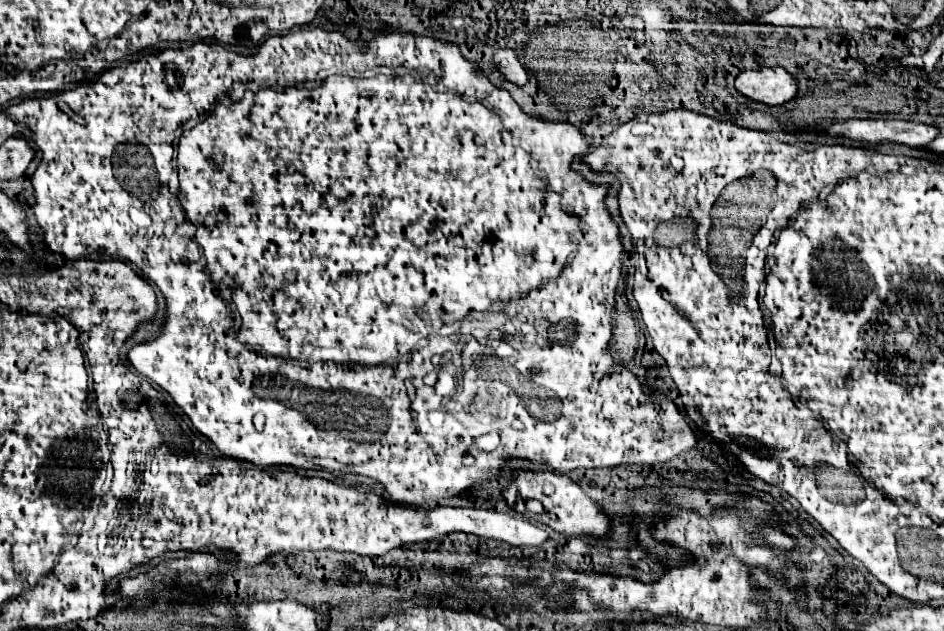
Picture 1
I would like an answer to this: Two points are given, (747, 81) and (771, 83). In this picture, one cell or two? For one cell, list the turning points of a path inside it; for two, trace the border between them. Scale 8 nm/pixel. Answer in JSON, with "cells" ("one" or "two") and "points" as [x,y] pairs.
{"cells":"one","points":[[759,85]]}

